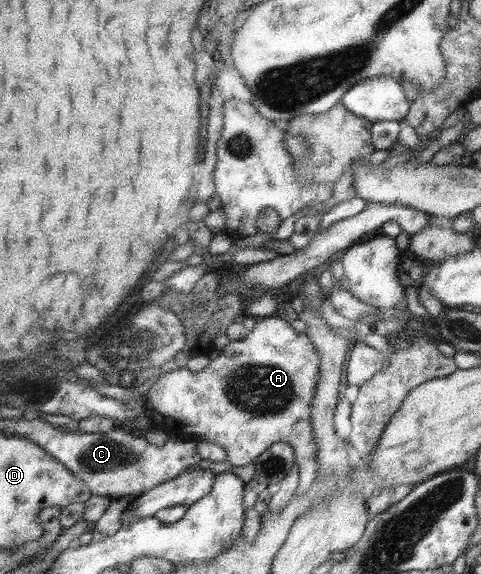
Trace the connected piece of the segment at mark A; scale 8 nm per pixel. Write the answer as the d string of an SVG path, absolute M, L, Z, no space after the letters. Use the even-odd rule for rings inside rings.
M273 315L260 317L255 319L255 323L252 329L239 340L228 341L224 345L221 356L210 360L208 365L200 371L194 372L187 369L185 366L167 373L159 375L158 380L150 386L149 391L145 392L146 400L143 404L143 408L150 420L153 420L153 426L156 431L162 431L170 438L192 438L199 441L208 442L210 444L216 444L216 446L222 448L226 453L226 462L232 465L232 468L243 467L248 463L255 461L255 459L268 447L276 442L284 442L288 444L293 450L293 456L298 471L297 487L295 488L295 494L302 494L306 492L315 480L316 476L316 445L314 445L314 438L312 438L312 429L310 429L310 404L312 404L312 398L314 398L314 390L316 390L316 382L318 382L319 371L319 356L316 349L312 346L312 343L308 340L305 333L296 333L289 325L289 321L281 319L281 316Z

